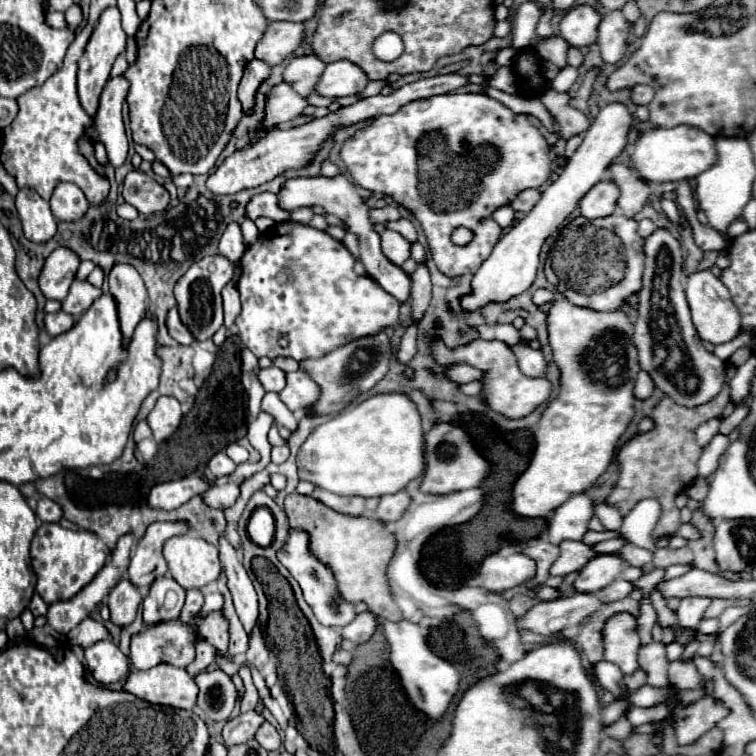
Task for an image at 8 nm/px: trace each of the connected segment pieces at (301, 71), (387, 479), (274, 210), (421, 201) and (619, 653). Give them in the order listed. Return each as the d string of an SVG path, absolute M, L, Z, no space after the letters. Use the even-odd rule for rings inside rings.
M317 55L293 57L283 71L283 81L289 83L299 95L307 97L313 93L315 81L319 81L323 69L325 63Z
M403 393L373 395L319 425L297 453L299 479L345 497L383 497L405 489L425 469L421 417Z
M275 193L255 195L255 197L247 203L247 215L249 215L251 219L269 217L269 219L273 219L275 223L289 221L289 211L285 211L285 209L279 207L279 201L277 201L277 195L275 195Z
M445 93L423 101L411 101L393 115L375 117L367 127L349 137L339 151L359 187L391 195L417 217L433 253L433 261L449 277L473 273L489 257L501 237L501 227L491 219L491 213L511 203L523 189L541 187L551 177L549 153L551 147L525 115L515 115L499 101L475 93ZM461 225L475 233L475 239L465 247L451 243L453 229Z
M619 613L611 617L603 631L605 637L605 661L615 663L625 675L631 675L639 669L637 649L639 635L635 631L635 619L629 613Z

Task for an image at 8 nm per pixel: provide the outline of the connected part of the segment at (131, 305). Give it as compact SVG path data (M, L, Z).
M115 263L109 271L109 291L117 301L119 323L125 341L135 331L135 325L147 315L147 289L139 271L127 263Z

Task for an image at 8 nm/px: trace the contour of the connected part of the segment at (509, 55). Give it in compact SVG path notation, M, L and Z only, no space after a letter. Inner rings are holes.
M509 47L509 49L501 49L501 51L495 55L495 61L497 61L499 65L511 67L513 61L515 61L515 57L517 57L517 51L515 51L513 47Z

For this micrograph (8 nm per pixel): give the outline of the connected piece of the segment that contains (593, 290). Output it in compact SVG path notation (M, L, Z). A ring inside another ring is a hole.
M629 217L585 219L567 223L545 261L545 277L573 305L595 311L615 311L625 297L641 289L643 275L643 239L637 233L637 221ZM629 247L629 249L627 249Z

